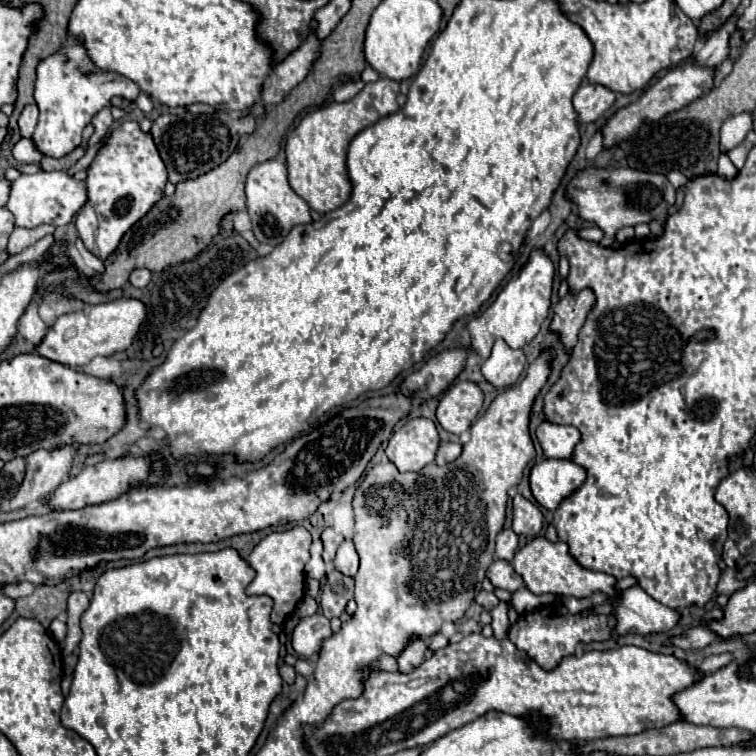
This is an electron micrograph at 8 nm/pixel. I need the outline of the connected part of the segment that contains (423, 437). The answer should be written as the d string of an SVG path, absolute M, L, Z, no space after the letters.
M418 417L402 425L386 443L386 455L400 473L420 471L434 461L438 431L434 421Z

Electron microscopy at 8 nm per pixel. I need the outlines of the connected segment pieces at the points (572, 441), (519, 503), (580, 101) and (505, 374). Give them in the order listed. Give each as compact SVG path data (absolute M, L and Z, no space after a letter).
M540 423L536 429L538 443L544 451L544 457L552 459L570 459L576 443L580 441L580 433L568 425L554 425L554 423Z
M514 495L512 503L514 503L514 521L512 521L514 533L526 535L526 537L536 537L542 529L540 509L534 503L530 503L528 499L524 499L522 495Z
M584 83L574 95L574 109L582 123L596 121L614 103L614 91L604 85Z
M498 339L492 347L492 355L482 363L482 375L496 389L508 389L518 381L524 363L526 357L520 349L510 349Z

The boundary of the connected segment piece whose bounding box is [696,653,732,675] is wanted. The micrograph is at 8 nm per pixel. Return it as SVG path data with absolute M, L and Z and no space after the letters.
M726 653L726 655L712 655L712 657L706 657L700 665L696 665L696 669L698 669L700 673L708 675L708 673L718 671L718 669L720 669L720 667L724 667L726 663L730 663L730 659L732 659L732 655L730 655L730 653Z

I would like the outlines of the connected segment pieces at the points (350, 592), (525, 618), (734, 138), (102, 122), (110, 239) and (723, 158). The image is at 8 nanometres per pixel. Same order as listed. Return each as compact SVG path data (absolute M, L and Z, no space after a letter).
M330 569L326 575L326 581L320 589L320 607L322 615L332 619L340 617L346 609L346 603L354 597L354 579L352 577L342 577L336 569Z
M552 605L542 611L522 615L510 629L508 639L528 657L540 665L544 671L550 671L558 665L558 661L566 655L574 655L578 643L592 643L592 641L606 641L614 637L616 629L616 615L572 615L564 605Z
M750 112L732 116L722 123L720 129L720 150L730 151L742 143L748 131L753 127L753 118Z
M106 107L106 109L102 109L94 119L92 119L92 125L96 127L96 131L94 131L94 135L92 137L104 137L106 133L108 133L108 129L110 129L110 125L112 125L112 115L110 115L110 109Z
M126 119L112 129L106 145L88 167L88 199L76 217L76 229L86 249L96 257L106 259L118 247L122 235L162 199L166 181L166 165L160 159L152 135L142 131L138 121Z
M722 153L722 155L720 155L720 159L718 159L718 175L720 175L720 177L730 179L730 177L734 177L736 173L738 173L738 169L732 165L730 157L728 157L726 153Z

